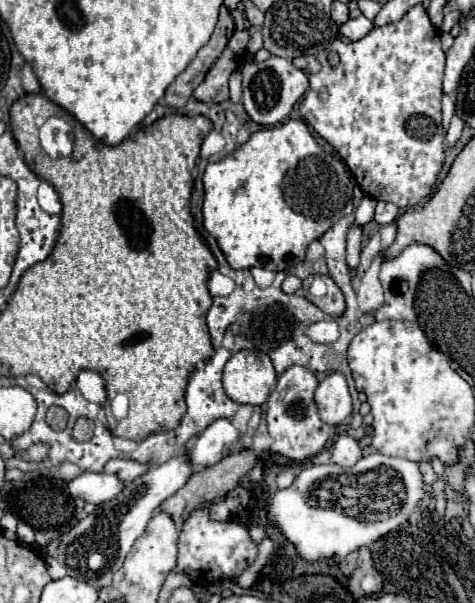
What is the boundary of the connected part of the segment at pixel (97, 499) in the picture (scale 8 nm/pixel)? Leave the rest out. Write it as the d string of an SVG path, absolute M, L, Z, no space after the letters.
M81 473L65 485L71 497L81 497L93 505L107 503L115 499L125 489L125 483L117 475L109 473Z

